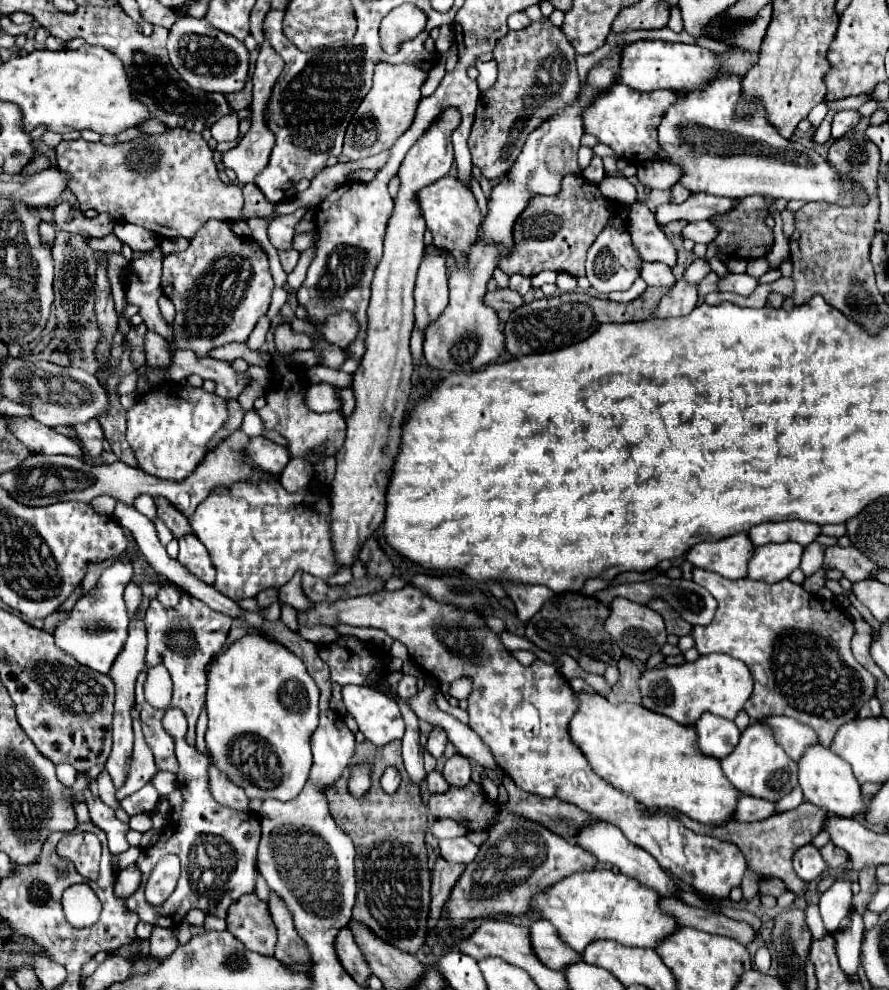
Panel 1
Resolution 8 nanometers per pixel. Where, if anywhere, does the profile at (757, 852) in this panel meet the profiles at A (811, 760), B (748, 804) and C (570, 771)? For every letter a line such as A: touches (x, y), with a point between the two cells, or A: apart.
A: touches (818, 806)
B: touches (756, 820)
C: touches (705, 834)

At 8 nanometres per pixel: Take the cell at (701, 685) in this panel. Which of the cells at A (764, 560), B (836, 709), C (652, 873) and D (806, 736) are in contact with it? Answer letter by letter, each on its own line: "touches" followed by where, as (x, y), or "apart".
A: apart
B: touches (744, 663)
C: apart
D: apart

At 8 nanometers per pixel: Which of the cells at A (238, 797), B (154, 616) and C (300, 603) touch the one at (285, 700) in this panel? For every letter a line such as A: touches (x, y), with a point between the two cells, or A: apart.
A: touches (228, 776)
B: touches (206, 689)
C: apart

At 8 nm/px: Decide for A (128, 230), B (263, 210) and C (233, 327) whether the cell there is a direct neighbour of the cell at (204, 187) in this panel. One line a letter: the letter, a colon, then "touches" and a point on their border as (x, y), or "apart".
A: touches (140, 226)
B: touches (242, 202)
C: touches (205, 222)

